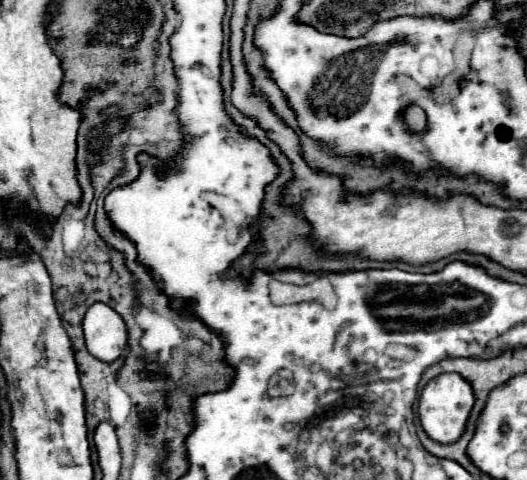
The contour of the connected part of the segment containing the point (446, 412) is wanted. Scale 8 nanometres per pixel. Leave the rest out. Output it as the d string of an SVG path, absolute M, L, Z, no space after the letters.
M446 373L440 375L436 379L432 379L424 387L418 405L418 414L426 433L438 441L438 443L454 443L464 427L466 427L466 419L470 415L470 409L474 405L474 395L472 395L472 387L456 373Z

